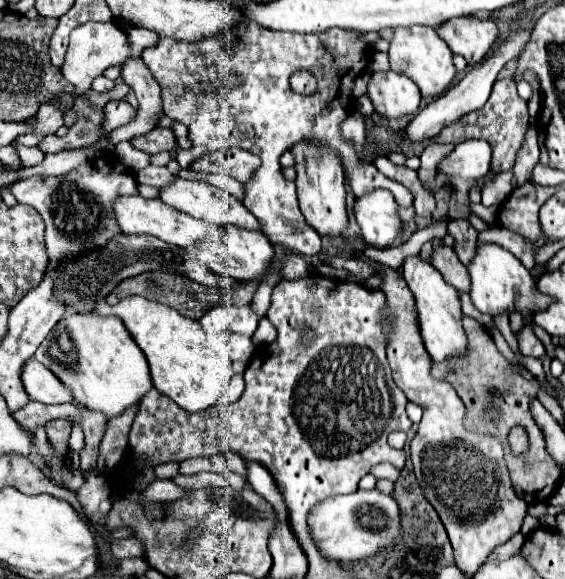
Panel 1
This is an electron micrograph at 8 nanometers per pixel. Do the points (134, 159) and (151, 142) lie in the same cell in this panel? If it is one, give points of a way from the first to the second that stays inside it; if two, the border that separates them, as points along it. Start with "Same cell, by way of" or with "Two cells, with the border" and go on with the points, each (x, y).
Two cells, with the border (130, 142), (136, 149), (139, 149), (140, 151), (145, 151), (146, 153), (151, 153), (153, 156)

